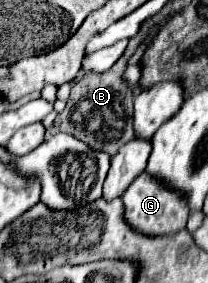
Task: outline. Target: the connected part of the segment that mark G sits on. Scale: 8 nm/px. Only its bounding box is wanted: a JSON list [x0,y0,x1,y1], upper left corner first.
[122,173,188,235]

